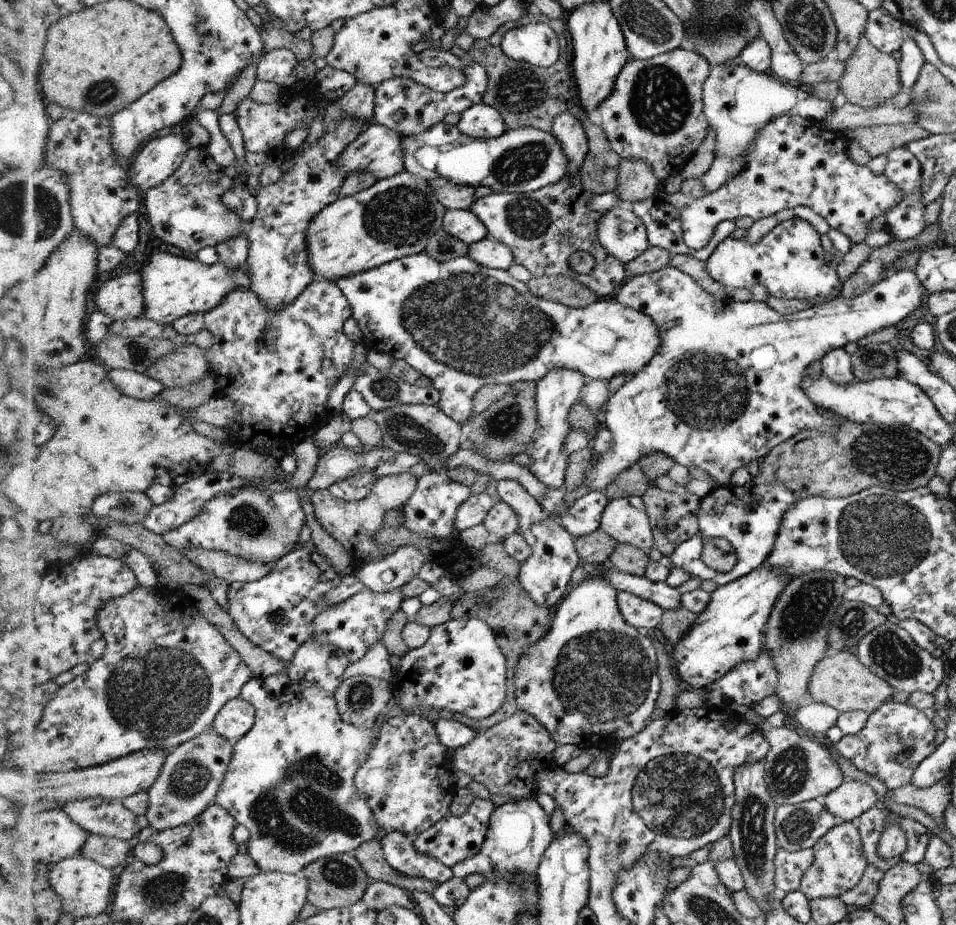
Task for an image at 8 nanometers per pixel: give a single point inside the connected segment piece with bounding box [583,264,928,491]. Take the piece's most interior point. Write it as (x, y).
(724, 389)

